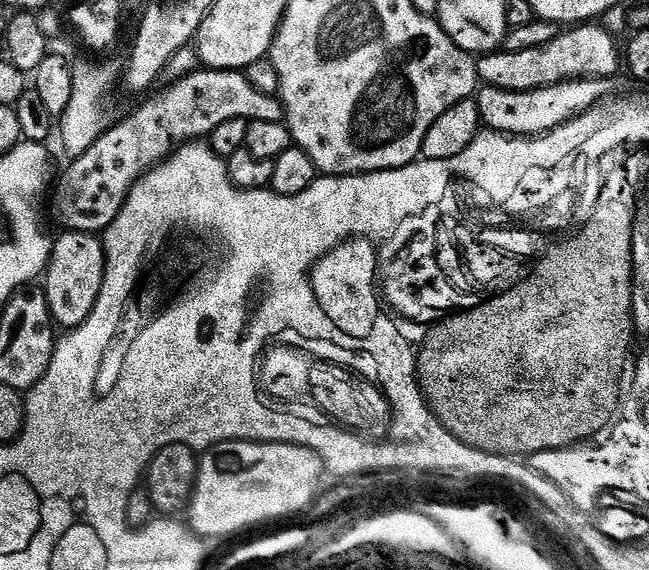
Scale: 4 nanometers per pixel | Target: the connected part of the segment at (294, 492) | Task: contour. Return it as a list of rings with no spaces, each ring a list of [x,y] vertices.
[[[227,440],[224,444],[215,445],[199,457],[198,467],[196,470],[197,485],[192,489],[192,499],[186,505],[188,520],[186,524],[196,536],[202,535],[203,532],[232,532],[232,528],[240,528],[240,524],[245,524],[249,530],[252,530],[252,520],[264,521],[264,516],[276,516],[283,520],[294,514],[294,510],[302,510],[313,503],[316,496],[316,487],[320,484],[322,477],[321,459],[311,449],[297,446],[294,444],[257,444],[254,440]]]

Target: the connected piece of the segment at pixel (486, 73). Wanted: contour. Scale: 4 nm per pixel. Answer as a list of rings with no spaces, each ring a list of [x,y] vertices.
[[[572,26],[561,31],[553,40],[530,50],[505,52],[497,50],[481,55],[476,60],[476,79],[481,85],[507,92],[533,92],[535,88],[548,88],[552,84],[562,84],[566,80],[594,80],[612,78],[622,68],[622,52],[616,49],[616,40],[604,28],[596,26]]]

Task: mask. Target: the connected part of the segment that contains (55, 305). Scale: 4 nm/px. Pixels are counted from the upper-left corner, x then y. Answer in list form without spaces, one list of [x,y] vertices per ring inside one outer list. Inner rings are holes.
[[[61,231],[52,241],[52,253],[42,277],[42,291],[53,325],[60,330],[82,326],[98,302],[104,281],[104,245],[99,235],[90,232]]]

